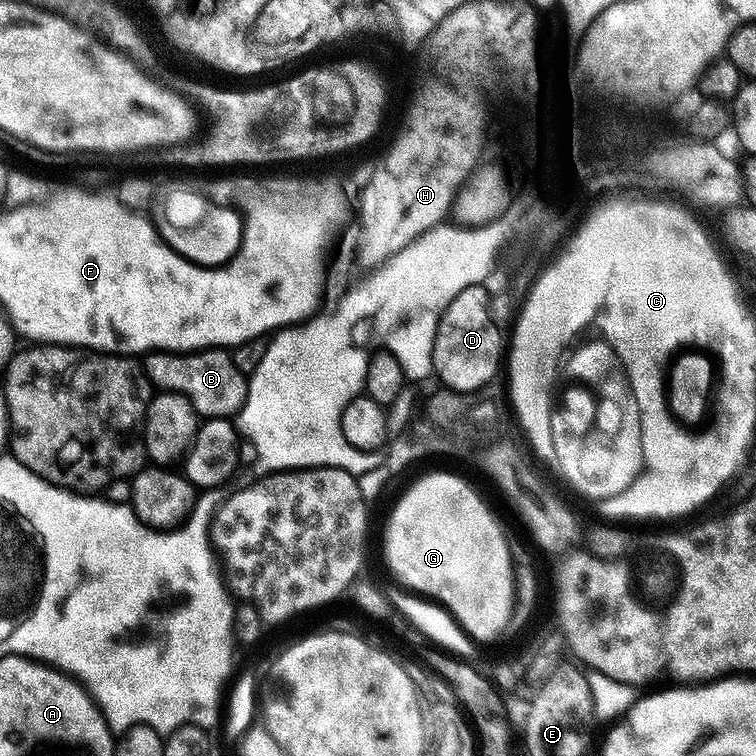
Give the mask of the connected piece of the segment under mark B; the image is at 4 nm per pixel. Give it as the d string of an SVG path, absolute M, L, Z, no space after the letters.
M206 348L195 352L170 352L157 350L143 357L142 367L153 389L160 392L177 392L182 394L194 406L197 417L200 418L232 418L240 411L246 402L248 393L248 376L240 373L240 368L228 357L229 353L222 348Z

